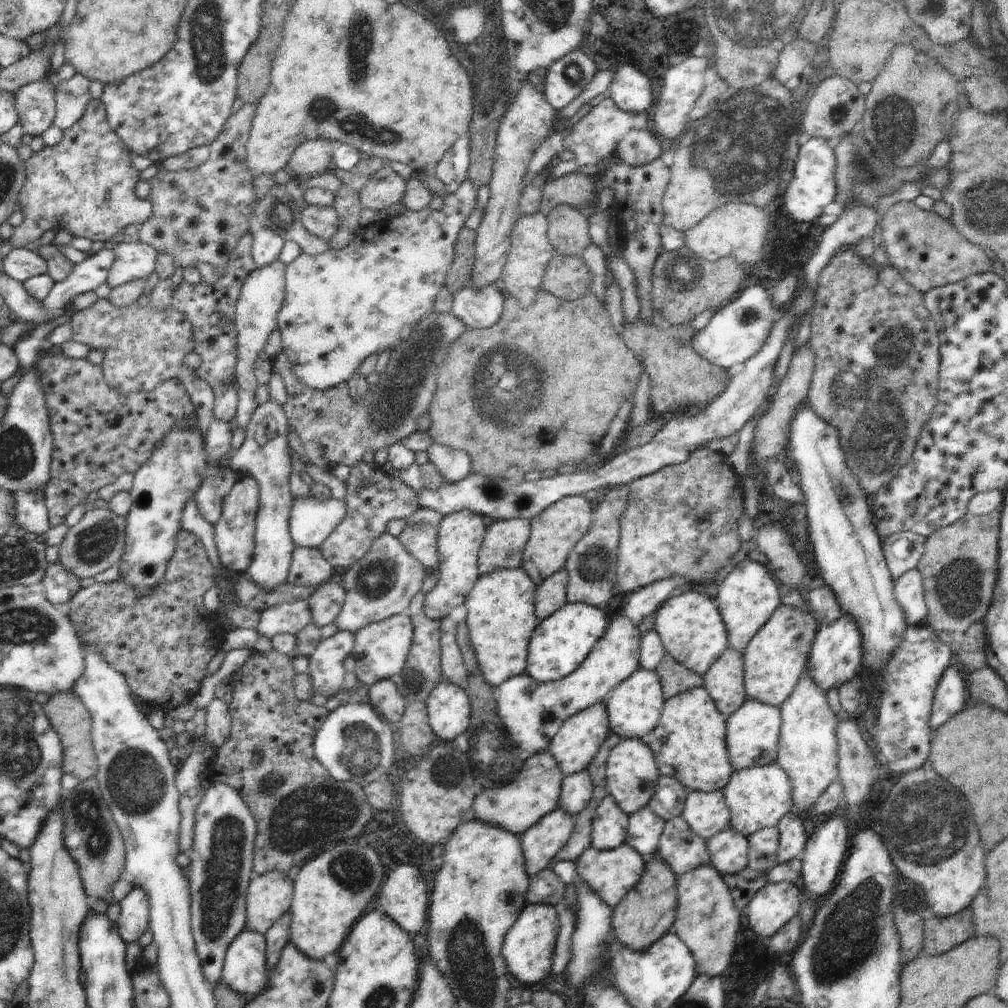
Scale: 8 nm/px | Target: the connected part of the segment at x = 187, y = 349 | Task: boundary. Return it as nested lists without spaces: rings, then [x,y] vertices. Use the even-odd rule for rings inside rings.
[[[98,299],[90,308],[71,315],[68,321],[72,326],[71,340],[86,344],[92,351],[104,352],[103,380],[108,386],[118,388],[122,394],[150,392],[162,382],[178,378],[190,396],[197,414],[198,428],[202,430],[202,438],[205,438],[214,419],[215,392],[213,386],[184,364],[184,358],[194,351],[194,336],[192,324],[182,312],[171,306],[160,312],[150,303],[146,306],[132,303],[126,308],[116,308],[110,300]]]

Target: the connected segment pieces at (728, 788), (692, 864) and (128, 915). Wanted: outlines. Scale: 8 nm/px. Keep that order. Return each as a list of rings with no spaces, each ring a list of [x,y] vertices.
[[[776,761],[761,767],[733,771],[723,788],[726,804],[730,809],[730,826],[749,837],[766,827],[776,827],[778,822],[792,810],[792,785],[788,775]]]
[[[682,815],[666,822],[655,855],[662,858],[677,877],[710,864],[706,840],[696,836]]]
[[[133,886],[119,905],[121,911],[116,921],[118,932],[125,944],[136,942],[144,934],[144,930],[149,928],[150,898],[142,890],[142,886]]]

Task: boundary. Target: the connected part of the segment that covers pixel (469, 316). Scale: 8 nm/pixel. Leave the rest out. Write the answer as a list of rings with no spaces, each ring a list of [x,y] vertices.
[[[494,283],[482,290],[466,286],[454,295],[451,313],[465,322],[467,328],[488,328],[498,322],[506,297]]]

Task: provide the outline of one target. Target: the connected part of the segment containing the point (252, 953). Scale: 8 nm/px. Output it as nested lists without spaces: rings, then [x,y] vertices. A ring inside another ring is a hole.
[[[244,929],[226,951],[221,983],[244,998],[256,998],[270,982],[266,964],[265,935]]]

